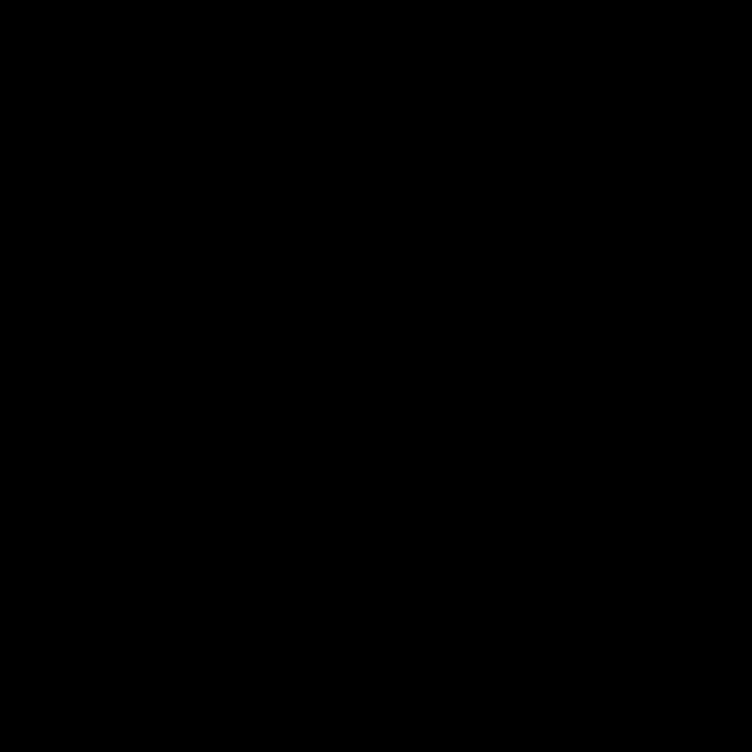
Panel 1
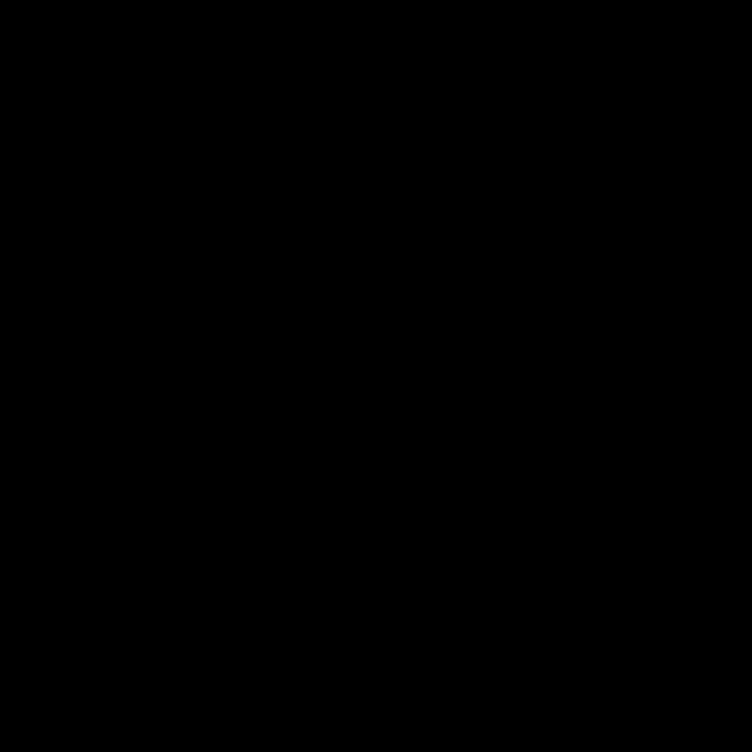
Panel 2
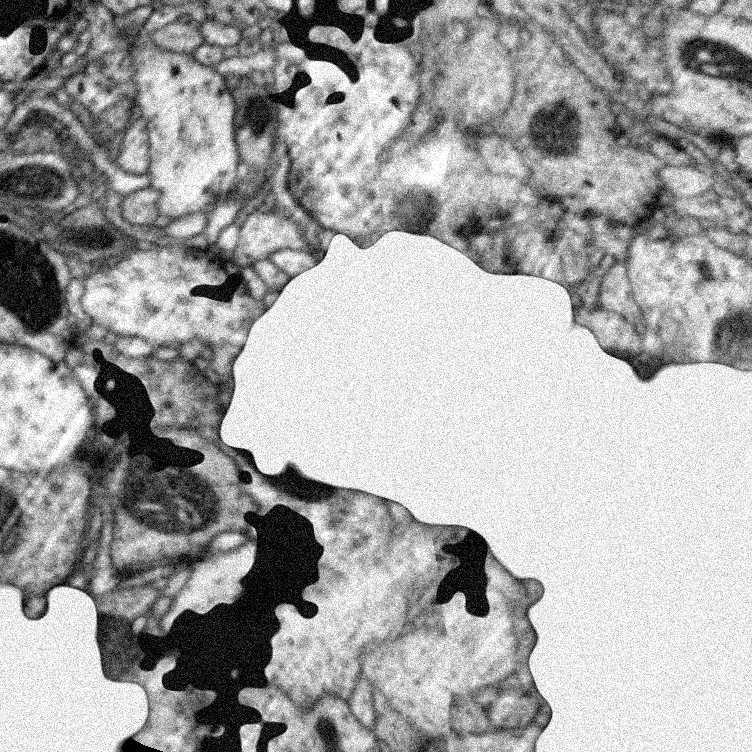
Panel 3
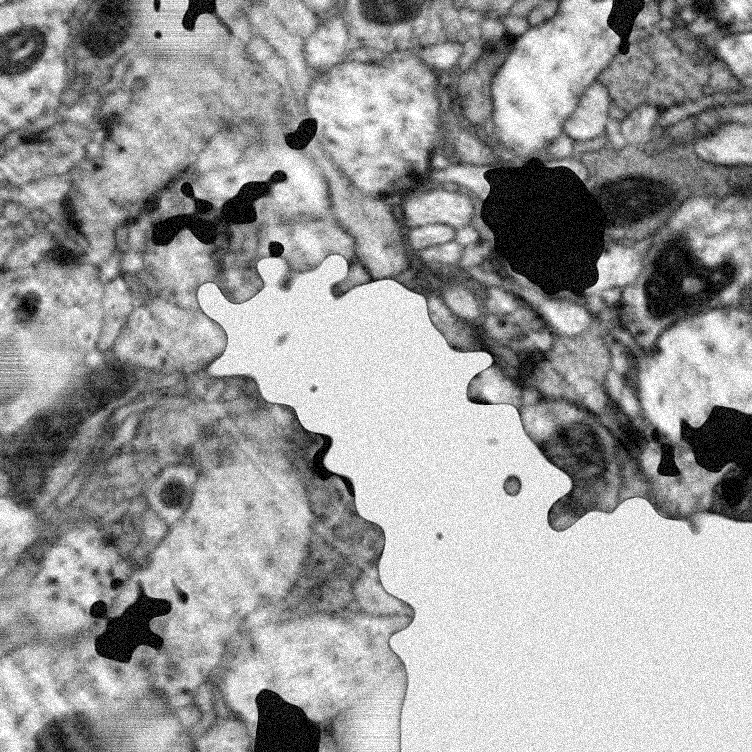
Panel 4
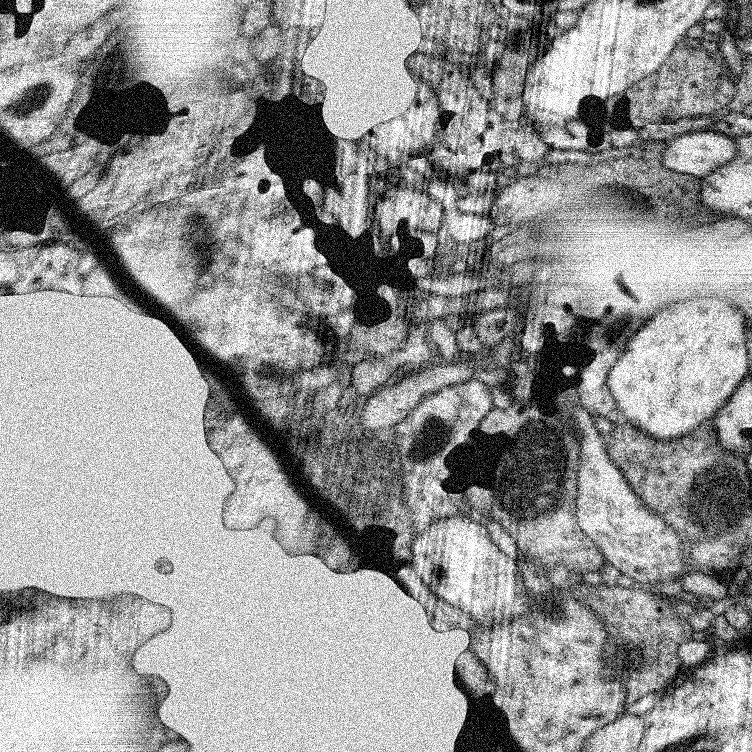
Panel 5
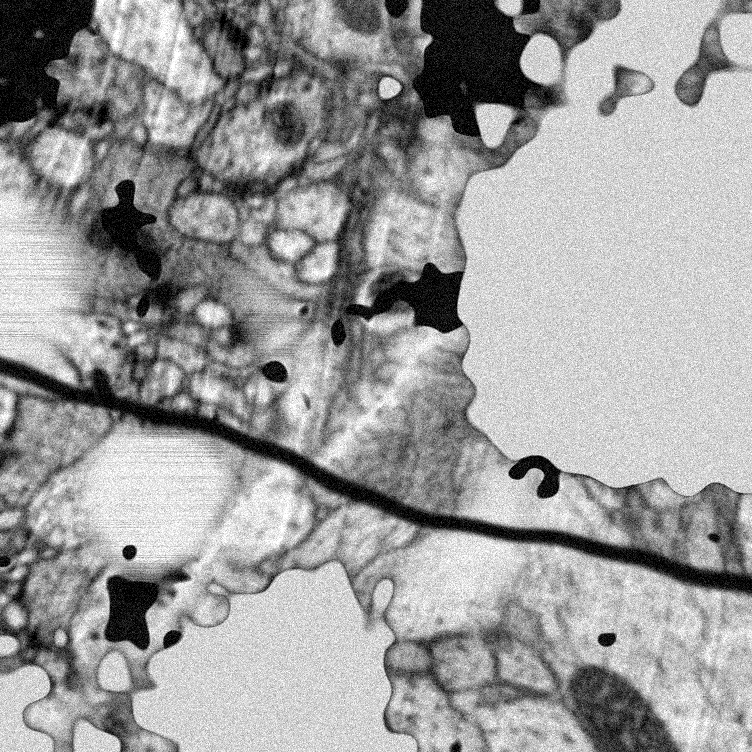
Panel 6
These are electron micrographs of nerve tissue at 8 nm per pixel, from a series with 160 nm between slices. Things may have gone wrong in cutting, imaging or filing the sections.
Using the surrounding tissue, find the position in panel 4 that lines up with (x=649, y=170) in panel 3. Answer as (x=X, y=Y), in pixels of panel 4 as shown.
(x=70, y=179)

